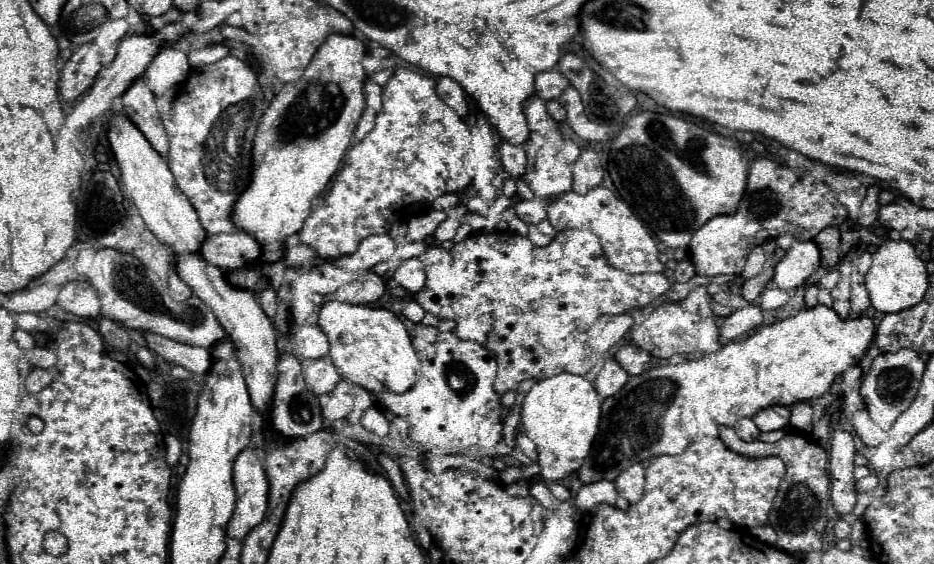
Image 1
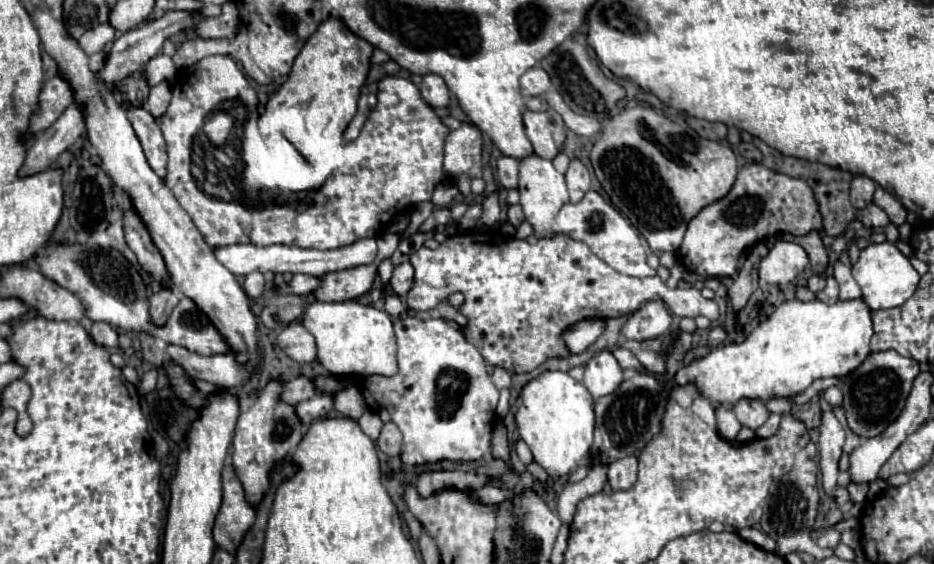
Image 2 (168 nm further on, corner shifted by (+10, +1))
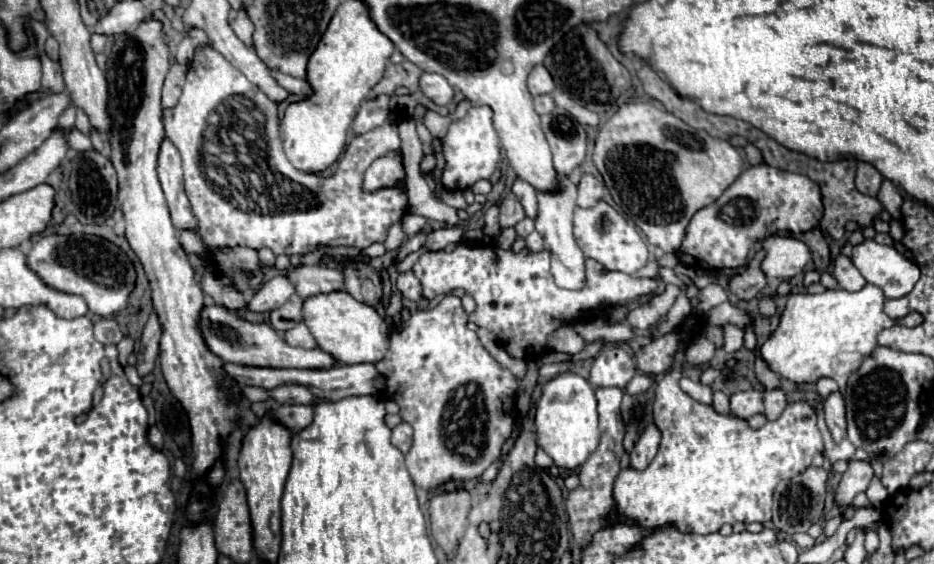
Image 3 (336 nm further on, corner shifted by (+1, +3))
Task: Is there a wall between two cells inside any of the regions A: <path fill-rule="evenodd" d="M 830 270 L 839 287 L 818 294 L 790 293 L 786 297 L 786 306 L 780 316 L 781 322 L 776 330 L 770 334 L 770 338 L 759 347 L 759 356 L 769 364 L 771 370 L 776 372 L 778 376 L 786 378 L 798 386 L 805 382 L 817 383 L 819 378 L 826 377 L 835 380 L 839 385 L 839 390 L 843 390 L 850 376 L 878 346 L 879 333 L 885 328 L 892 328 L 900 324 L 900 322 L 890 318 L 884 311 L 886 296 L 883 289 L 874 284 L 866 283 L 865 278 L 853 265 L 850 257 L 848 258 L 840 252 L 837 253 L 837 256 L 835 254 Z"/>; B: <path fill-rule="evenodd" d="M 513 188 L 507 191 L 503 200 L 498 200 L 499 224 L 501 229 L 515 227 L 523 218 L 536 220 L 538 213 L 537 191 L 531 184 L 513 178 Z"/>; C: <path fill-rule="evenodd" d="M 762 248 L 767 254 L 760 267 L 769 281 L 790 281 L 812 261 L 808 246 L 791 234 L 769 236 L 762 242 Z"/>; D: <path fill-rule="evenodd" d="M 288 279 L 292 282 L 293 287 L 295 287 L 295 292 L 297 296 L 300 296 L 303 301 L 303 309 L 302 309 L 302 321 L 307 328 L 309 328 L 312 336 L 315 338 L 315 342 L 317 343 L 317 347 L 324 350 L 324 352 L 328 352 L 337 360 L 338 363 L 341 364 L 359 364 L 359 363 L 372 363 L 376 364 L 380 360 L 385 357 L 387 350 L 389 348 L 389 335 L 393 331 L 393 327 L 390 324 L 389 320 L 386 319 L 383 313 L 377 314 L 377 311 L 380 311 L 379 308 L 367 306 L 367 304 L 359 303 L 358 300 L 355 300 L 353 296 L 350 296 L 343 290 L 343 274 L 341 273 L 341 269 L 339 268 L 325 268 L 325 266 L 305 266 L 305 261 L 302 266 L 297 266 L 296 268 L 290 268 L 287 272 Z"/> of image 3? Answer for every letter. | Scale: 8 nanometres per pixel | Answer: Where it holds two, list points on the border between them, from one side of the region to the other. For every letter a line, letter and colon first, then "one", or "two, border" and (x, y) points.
A: two, border (866, 284), (855, 291), (848, 291), (839, 287)
B: two, border (510, 190), (522, 206), (525, 217)
C: one
D: two, border (341, 289), (321, 292), (303, 298)

